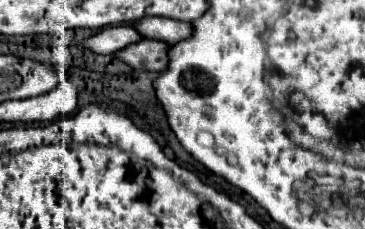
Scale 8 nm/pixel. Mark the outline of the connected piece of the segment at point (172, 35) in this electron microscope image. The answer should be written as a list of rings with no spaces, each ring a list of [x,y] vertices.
[[[148,16],[140,22],[136,22],[136,28],[138,28],[138,32],[142,32],[143,38],[162,40],[168,44],[186,40],[194,32],[192,24],[172,20],[172,18],[162,18],[162,16]]]

